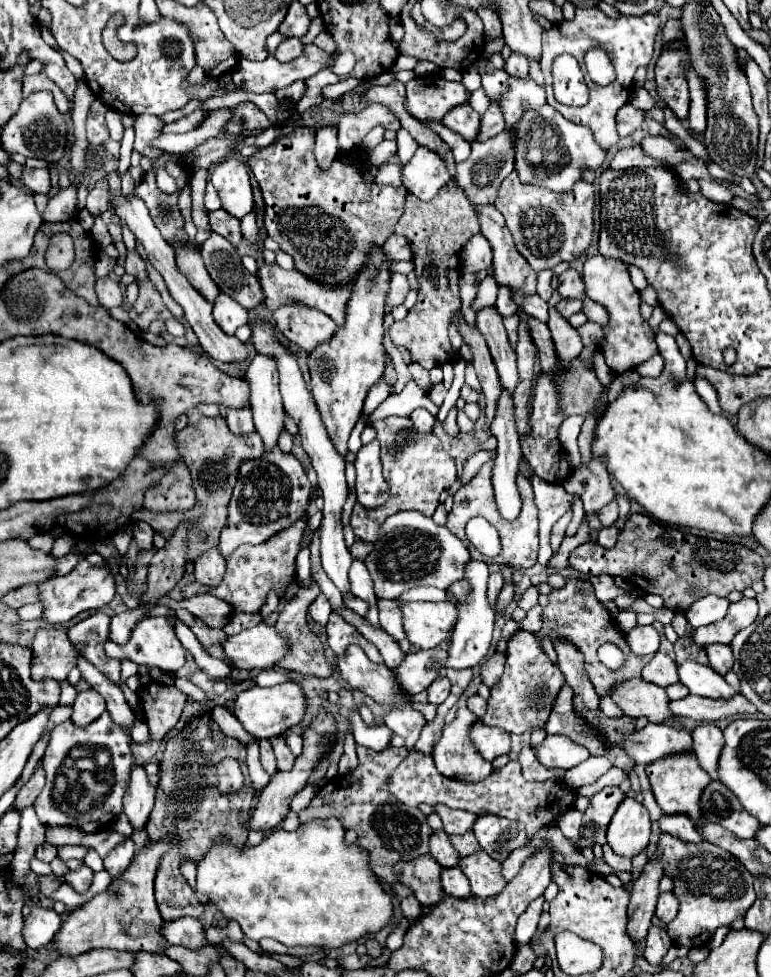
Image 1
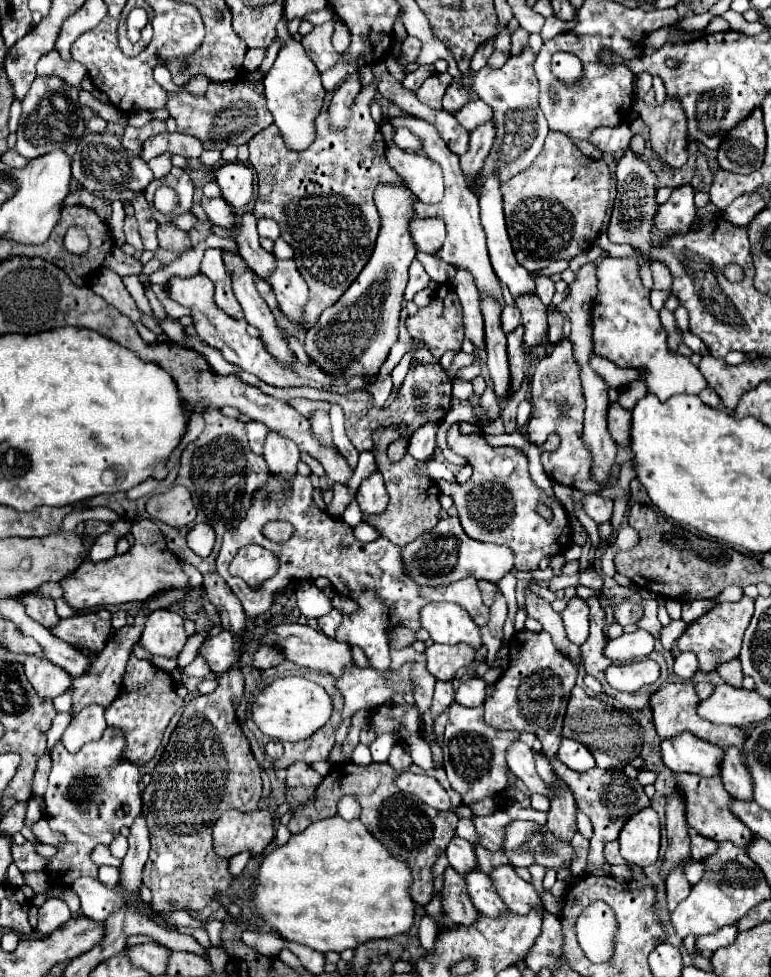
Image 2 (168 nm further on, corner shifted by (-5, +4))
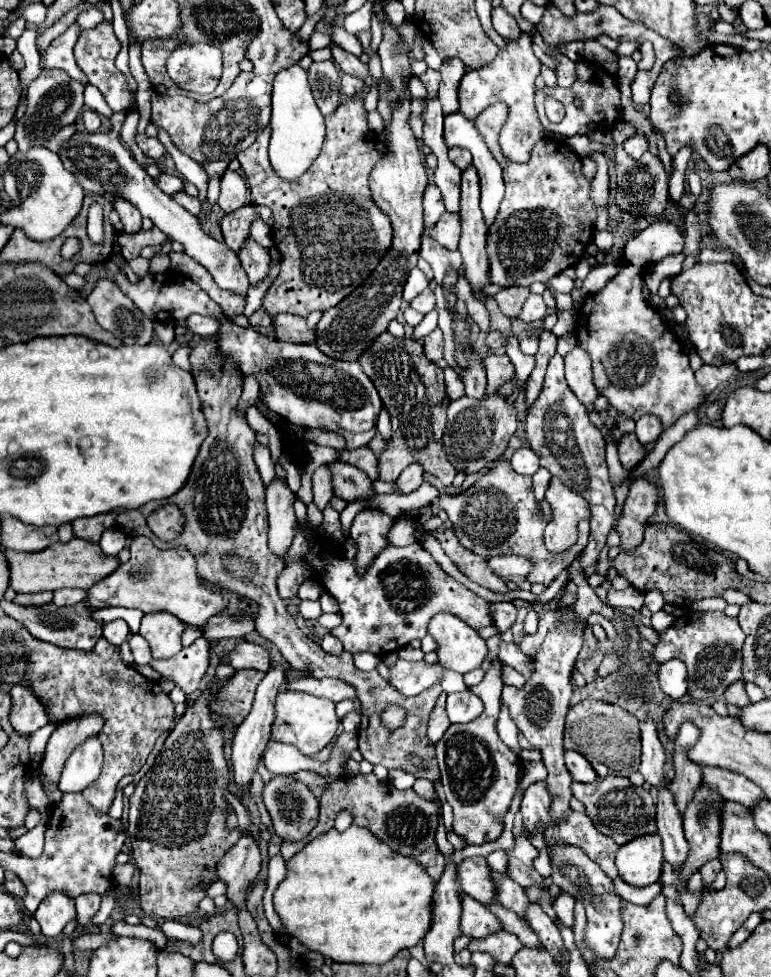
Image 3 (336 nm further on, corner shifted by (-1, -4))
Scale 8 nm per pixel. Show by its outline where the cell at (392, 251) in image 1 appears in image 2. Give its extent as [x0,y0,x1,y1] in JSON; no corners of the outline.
[410,217,446,253]

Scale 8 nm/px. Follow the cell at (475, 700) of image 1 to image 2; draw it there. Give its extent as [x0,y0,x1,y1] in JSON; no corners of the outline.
[454,677,486,707]

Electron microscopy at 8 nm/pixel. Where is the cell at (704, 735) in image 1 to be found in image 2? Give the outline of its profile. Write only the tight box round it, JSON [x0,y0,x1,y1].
[720,749,752,801]

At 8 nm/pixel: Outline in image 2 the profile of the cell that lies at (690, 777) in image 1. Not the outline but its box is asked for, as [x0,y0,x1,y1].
[674,773,754,845]

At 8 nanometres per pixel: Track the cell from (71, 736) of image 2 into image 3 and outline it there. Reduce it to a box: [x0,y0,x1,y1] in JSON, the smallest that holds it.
[60,735,102,791]

